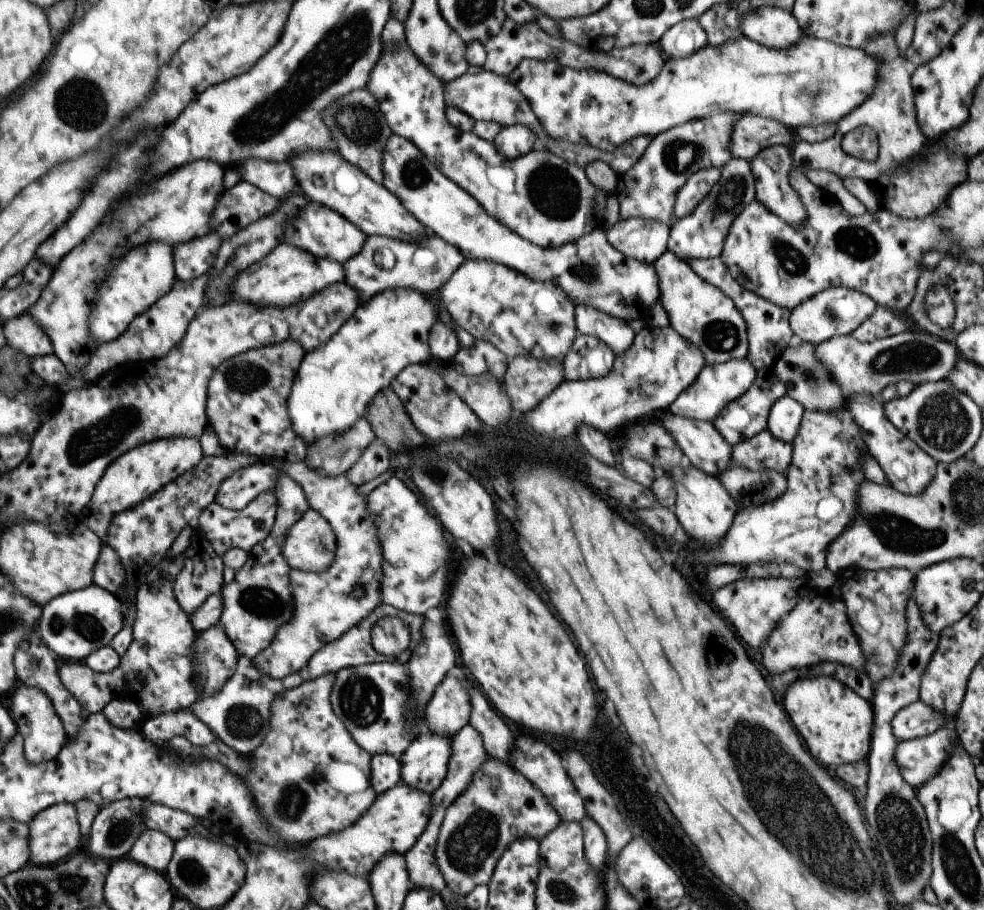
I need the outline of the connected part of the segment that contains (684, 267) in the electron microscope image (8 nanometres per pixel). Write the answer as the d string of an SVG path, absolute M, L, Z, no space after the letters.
M666 250L655 262L655 274L659 285L659 300L665 311L668 325L681 338L694 344L703 355L706 364L715 365L728 360L746 357L748 342L746 328L739 310L721 290L703 282L684 260Z

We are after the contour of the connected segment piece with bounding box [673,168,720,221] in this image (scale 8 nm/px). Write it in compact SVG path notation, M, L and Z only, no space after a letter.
M705 168L705 170L695 172L687 179L675 196L673 221L693 212L697 203L707 196L711 186L719 180L719 172L718 168Z

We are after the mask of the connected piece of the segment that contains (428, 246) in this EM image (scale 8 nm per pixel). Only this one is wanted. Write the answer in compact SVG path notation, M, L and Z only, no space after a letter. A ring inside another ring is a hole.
M432 231L424 233L423 238L419 238L419 240L415 238L413 242L393 240L387 236L367 235L361 250L355 256L351 256L349 260L342 262L344 272L342 282L348 284L349 288L355 288L359 302L365 302L371 296L383 292L383 290L393 290L393 288L409 288L421 293L433 293L449 280L451 273L465 260L467 258L455 246L449 245ZM383 250L389 250L389 254L393 256L391 268L383 268L375 262L375 260L379 260L377 252L383 252Z

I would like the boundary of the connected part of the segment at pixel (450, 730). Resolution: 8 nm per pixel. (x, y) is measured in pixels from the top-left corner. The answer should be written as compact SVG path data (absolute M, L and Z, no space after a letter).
M464 671L445 675L424 706L425 729L437 736L452 737L468 723L471 706L463 686Z

